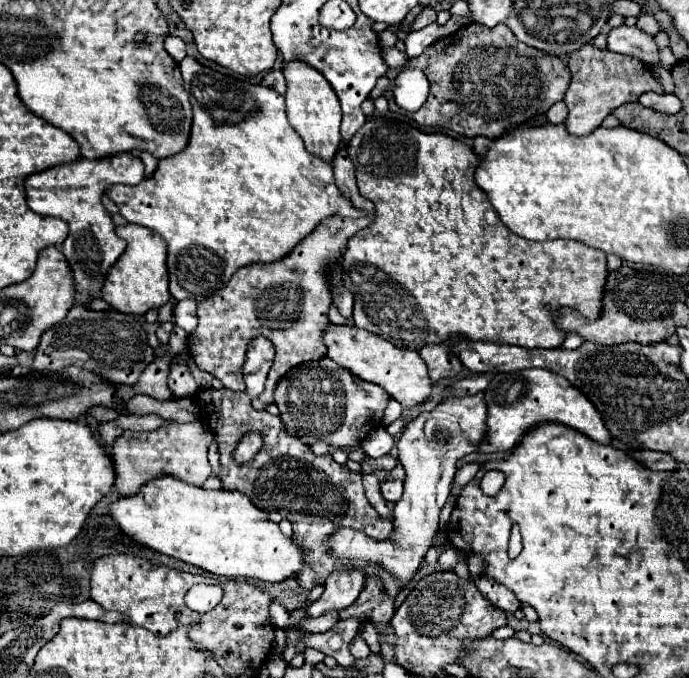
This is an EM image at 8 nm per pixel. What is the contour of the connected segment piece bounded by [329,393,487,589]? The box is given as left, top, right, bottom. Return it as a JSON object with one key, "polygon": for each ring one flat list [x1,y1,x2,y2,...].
{"polygon":[[483,393,467,395,463,399,449,397,433,411,421,413,415,421,411,421,405,427,401,439,397,441,399,461,405,467,407,477,403,497,395,503,393,509,393,531,389,539,379,541,375,545,365,545,363,533,357,533,355,529,343,529,331,535,329,541,349,543,355,541,359,543,359,547,349,549,369,549,367,561,391,573,399,581,399,587,403,589,405,585,409,585,419,565,423,563,427,549,433,545,433,537,439,529,439,513,449,499,453,475,457,471,455,463,461,457,475,453,485,437,487,437,487,403,483,399]]}

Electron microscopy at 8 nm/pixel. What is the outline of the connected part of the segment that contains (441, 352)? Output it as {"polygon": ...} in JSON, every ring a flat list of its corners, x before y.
{"polygon":[[447,341,447,343,433,345,433,347,427,345,419,351,421,359,429,367,431,381,437,381,443,377,455,377,461,371,463,365,459,363,459,359,455,355,451,355,451,351,449,351,451,345,453,345,453,341]]}

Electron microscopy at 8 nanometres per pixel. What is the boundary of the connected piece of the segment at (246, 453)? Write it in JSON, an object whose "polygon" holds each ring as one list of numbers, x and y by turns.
{"polygon":[[251,432,245,435,235,449,235,461,249,463,255,457,255,453,259,451,259,447,263,445,261,441,263,441,263,437,259,433]]}

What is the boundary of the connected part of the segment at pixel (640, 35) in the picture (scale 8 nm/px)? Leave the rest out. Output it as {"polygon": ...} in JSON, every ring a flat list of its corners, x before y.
{"polygon":[[621,25,609,33,609,51,629,55,645,65,659,65,659,47,653,35,647,35,639,27]]}

